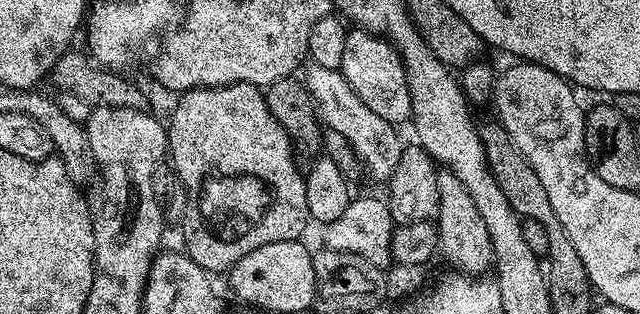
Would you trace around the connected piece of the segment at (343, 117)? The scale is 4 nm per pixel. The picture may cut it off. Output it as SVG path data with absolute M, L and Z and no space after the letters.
M311 61L305 70L304 85L314 100L319 119L325 128L336 129L345 137L362 170L366 169L382 184L389 183L392 172L396 172L396 164L404 149L403 143L398 143L398 134L394 131L397 130L395 123L376 116L376 112L372 112L372 108L368 108L368 104L364 104L364 100L360 100L356 92L352 92L341 69L333 70Z

